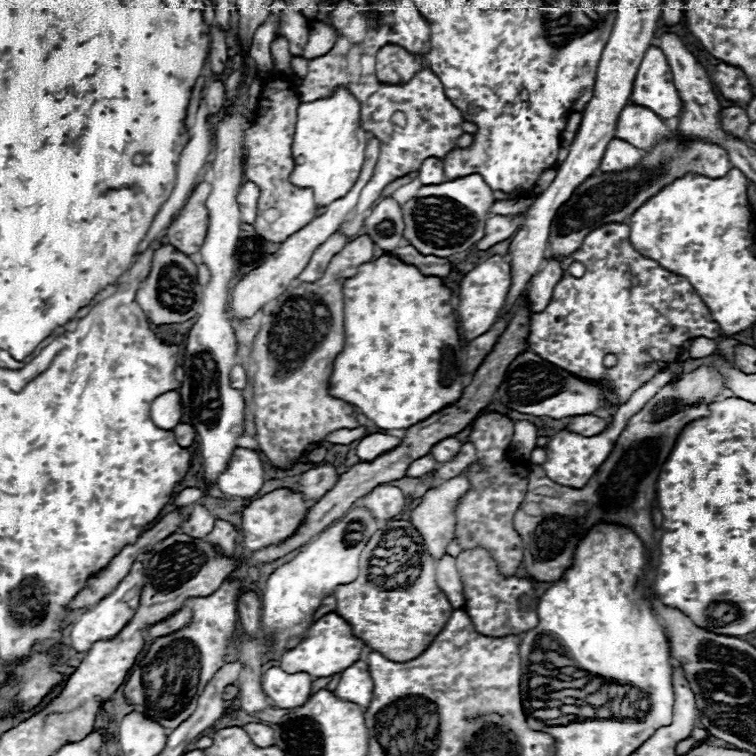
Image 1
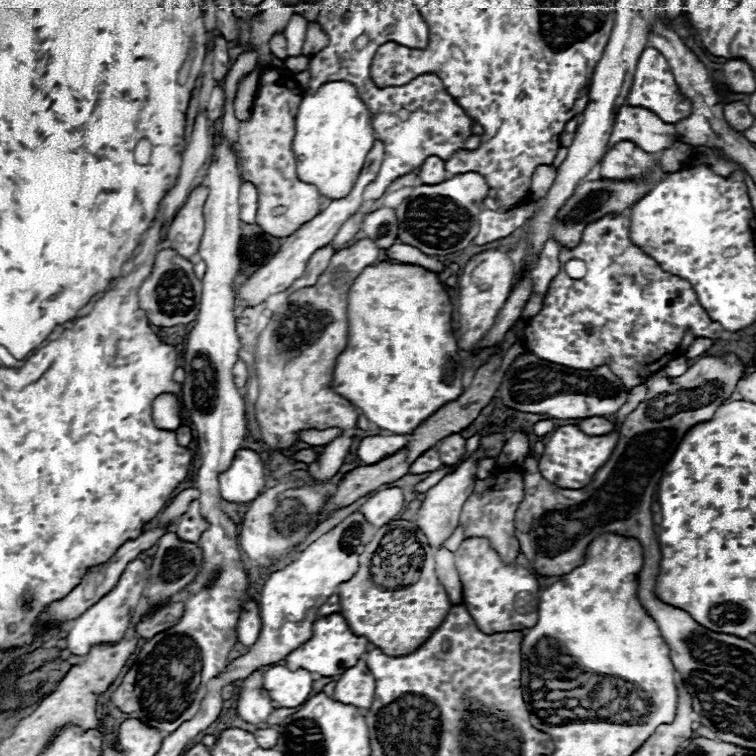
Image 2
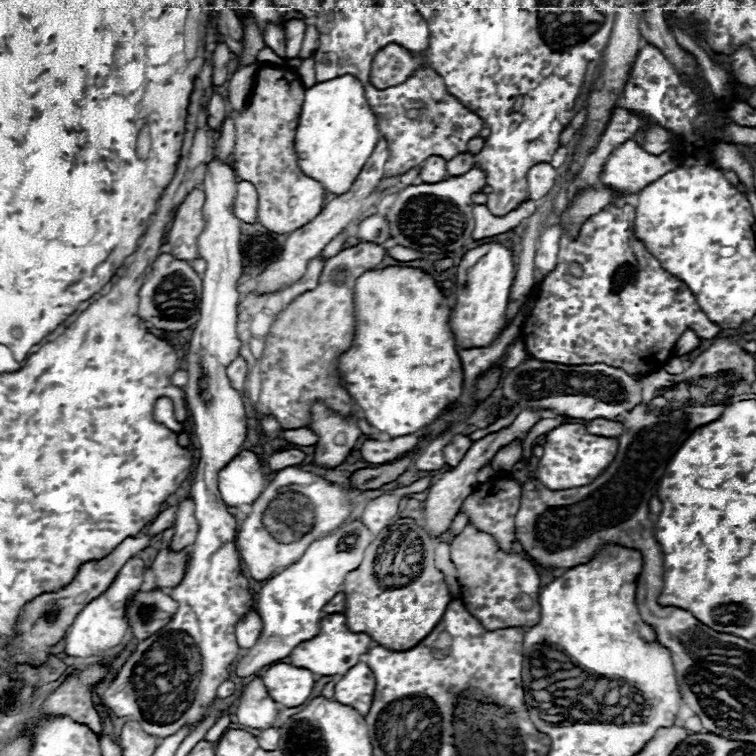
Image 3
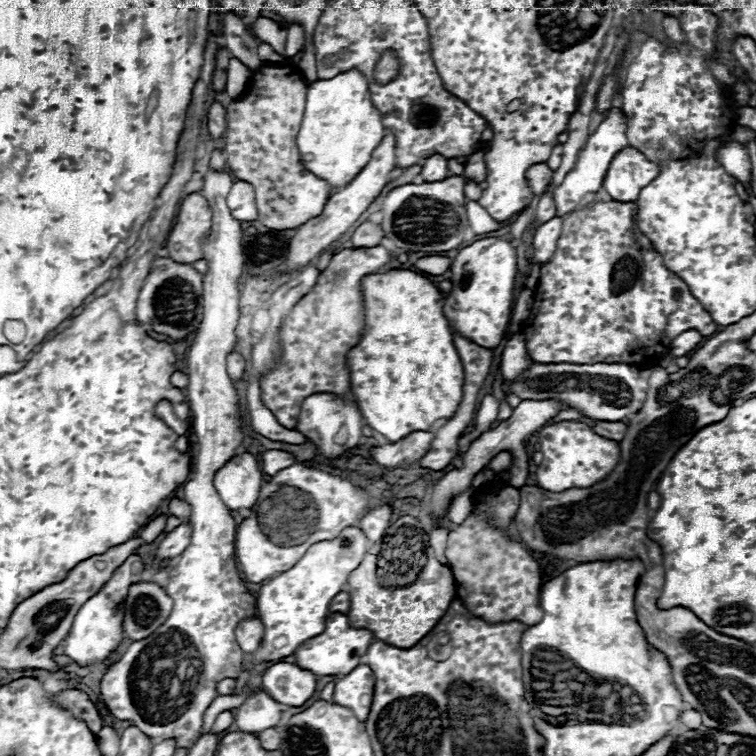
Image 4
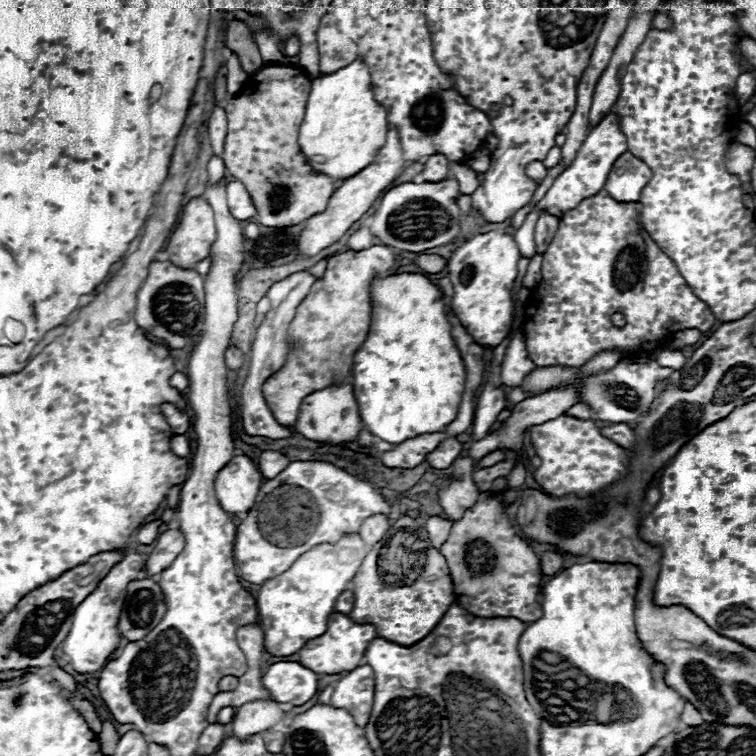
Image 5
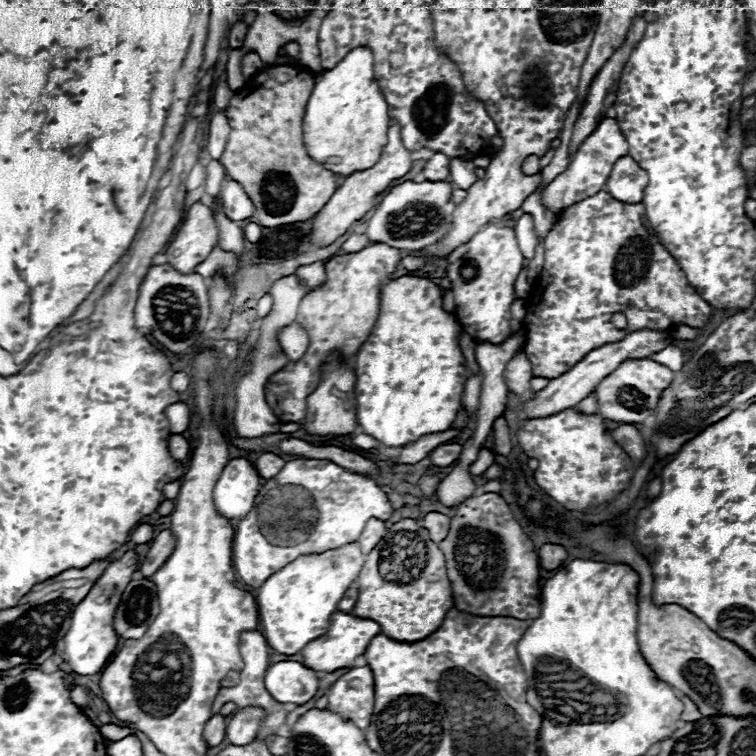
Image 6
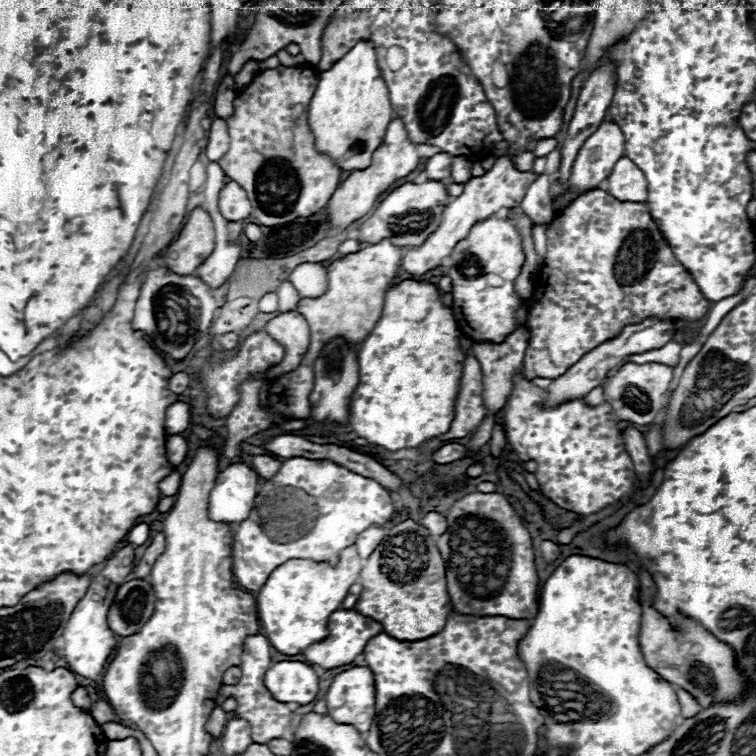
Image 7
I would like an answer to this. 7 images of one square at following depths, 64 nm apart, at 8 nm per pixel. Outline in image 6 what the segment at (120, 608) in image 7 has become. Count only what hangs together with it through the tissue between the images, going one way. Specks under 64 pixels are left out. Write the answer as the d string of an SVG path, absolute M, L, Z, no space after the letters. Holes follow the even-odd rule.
M148 578L132 580L122 592L122 600L114 612L114 630L122 638L142 638L158 612L154 582Z

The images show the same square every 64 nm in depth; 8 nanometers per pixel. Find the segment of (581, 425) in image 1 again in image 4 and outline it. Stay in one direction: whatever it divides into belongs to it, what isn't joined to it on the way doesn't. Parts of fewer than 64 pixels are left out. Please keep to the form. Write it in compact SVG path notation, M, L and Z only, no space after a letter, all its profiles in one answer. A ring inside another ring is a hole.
M596 422L596 426L594 426L594 432L598 432L598 434L600 434L600 436L604 436L604 438L616 440L616 442L624 440L624 436L626 436L626 430L628 430L628 426L626 426L624 422L618 422L618 424Z

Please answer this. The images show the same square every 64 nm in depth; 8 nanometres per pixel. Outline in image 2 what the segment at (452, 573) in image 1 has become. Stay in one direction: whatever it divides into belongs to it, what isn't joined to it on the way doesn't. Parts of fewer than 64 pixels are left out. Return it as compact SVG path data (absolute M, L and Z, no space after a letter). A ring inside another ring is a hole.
M440 546L436 550L436 572L438 578L442 580L442 586L446 588L450 602L452 604L460 604L462 602L462 584L458 578L458 570L454 566L454 554L450 550L446 550L444 546Z

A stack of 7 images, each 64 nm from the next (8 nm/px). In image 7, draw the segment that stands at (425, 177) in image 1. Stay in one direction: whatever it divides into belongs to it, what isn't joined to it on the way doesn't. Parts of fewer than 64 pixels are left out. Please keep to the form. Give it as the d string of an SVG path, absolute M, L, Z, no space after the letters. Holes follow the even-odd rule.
M438 152L432 158L428 158L424 172L430 180L442 180L442 182L450 180L450 162L452 162L450 154Z

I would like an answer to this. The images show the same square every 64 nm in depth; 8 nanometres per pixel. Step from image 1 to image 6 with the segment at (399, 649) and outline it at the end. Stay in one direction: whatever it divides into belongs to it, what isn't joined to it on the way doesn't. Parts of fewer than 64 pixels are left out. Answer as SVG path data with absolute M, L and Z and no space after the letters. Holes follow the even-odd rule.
M404 518L396 522L390 528L390 536L396 534L400 540L410 540L410 544L422 544L426 542L426 568L418 574L418 580L412 580L410 584L388 588L388 580L384 580L378 572L378 546L374 552L366 556L364 568L356 580L358 584L358 600L352 608L354 616L368 618L380 624L382 634L386 634L392 640L398 642L416 642L430 636L434 630L438 630L446 618L446 612L454 606L452 592L450 592L450 580L446 574L446 560L438 548L436 542L430 540L428 530L422 528L416 520Z

